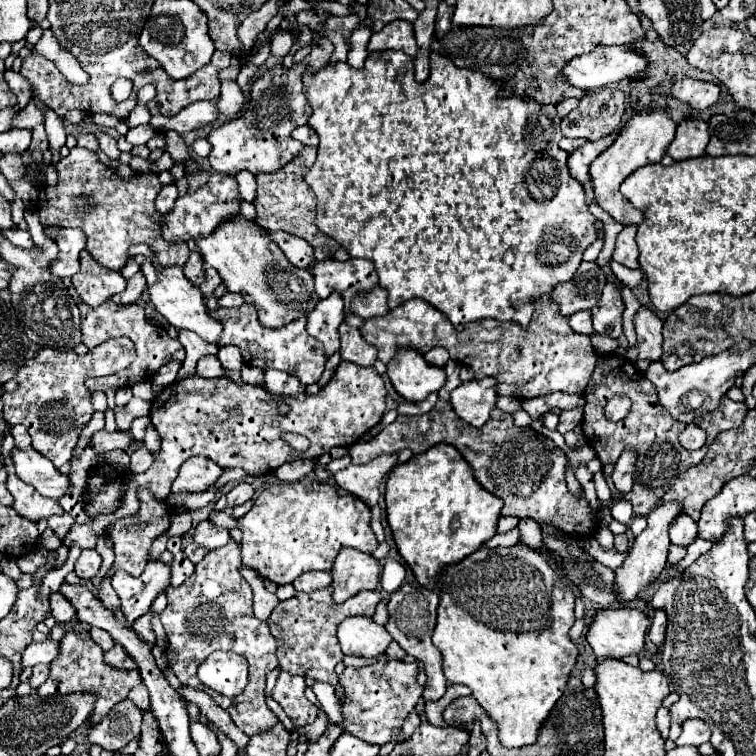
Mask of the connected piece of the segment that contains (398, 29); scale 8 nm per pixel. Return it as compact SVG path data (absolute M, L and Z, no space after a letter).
M390 21L390 25L386 25L386 29L372 33L368 47L370 47L370 51L400 49L410 57L416 57L416 51L418 51L410 21Z

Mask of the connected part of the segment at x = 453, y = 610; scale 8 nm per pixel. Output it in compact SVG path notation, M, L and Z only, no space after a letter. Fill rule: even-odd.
M524 543L478 549L444 573L436 621L432 643L444 657L442 671L448 683L460 683L472 689L472 697L498 723L500 743L504 747L536 743L538 729L560 699L578 657L578 649L568 637L576 621L574 593L550 567L548 557Z

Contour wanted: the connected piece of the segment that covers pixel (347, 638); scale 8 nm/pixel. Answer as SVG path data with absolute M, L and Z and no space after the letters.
M348 617L338 625L338 641L344 655L370 659L384 655L392 637L370 617Z

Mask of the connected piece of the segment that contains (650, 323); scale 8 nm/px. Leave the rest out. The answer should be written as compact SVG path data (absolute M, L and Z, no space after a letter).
M642 307L634 317L634 325L636 325L638 341L636 345L628 347L626 359L660 361L662 359L662 321L650 309Z

